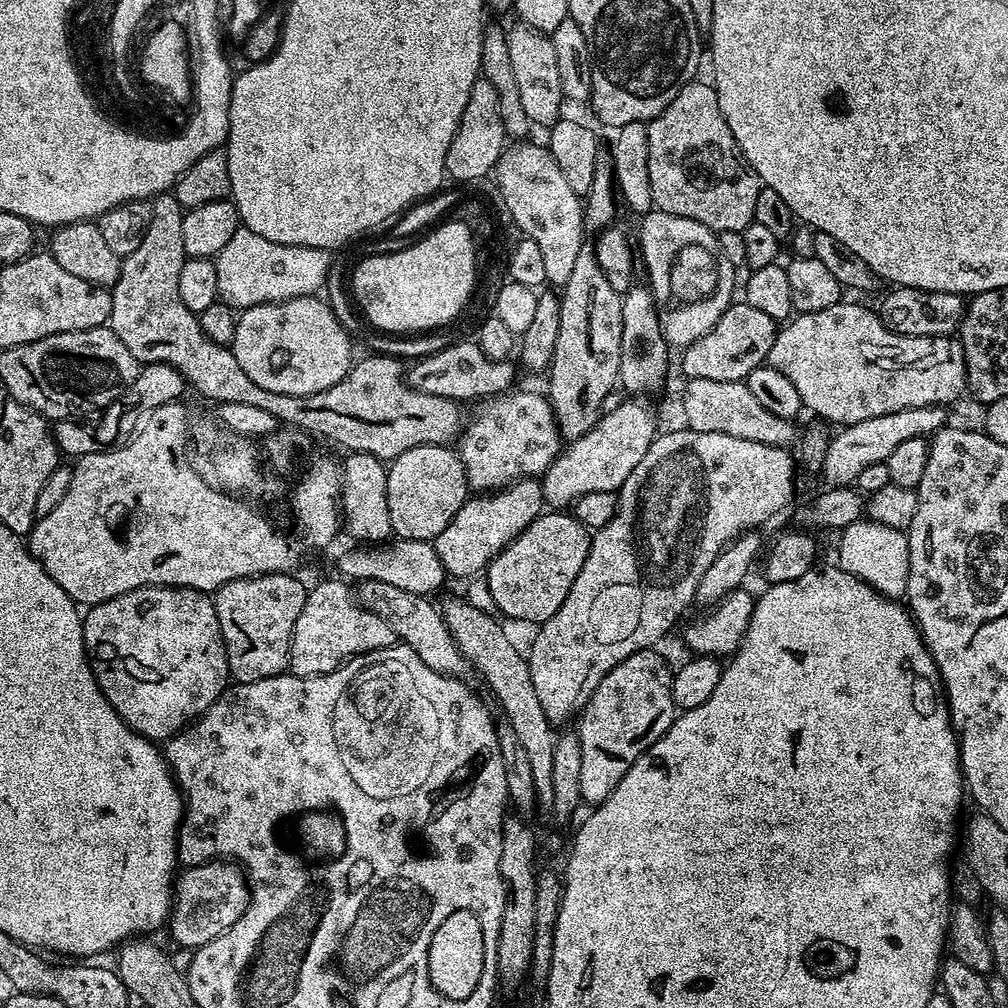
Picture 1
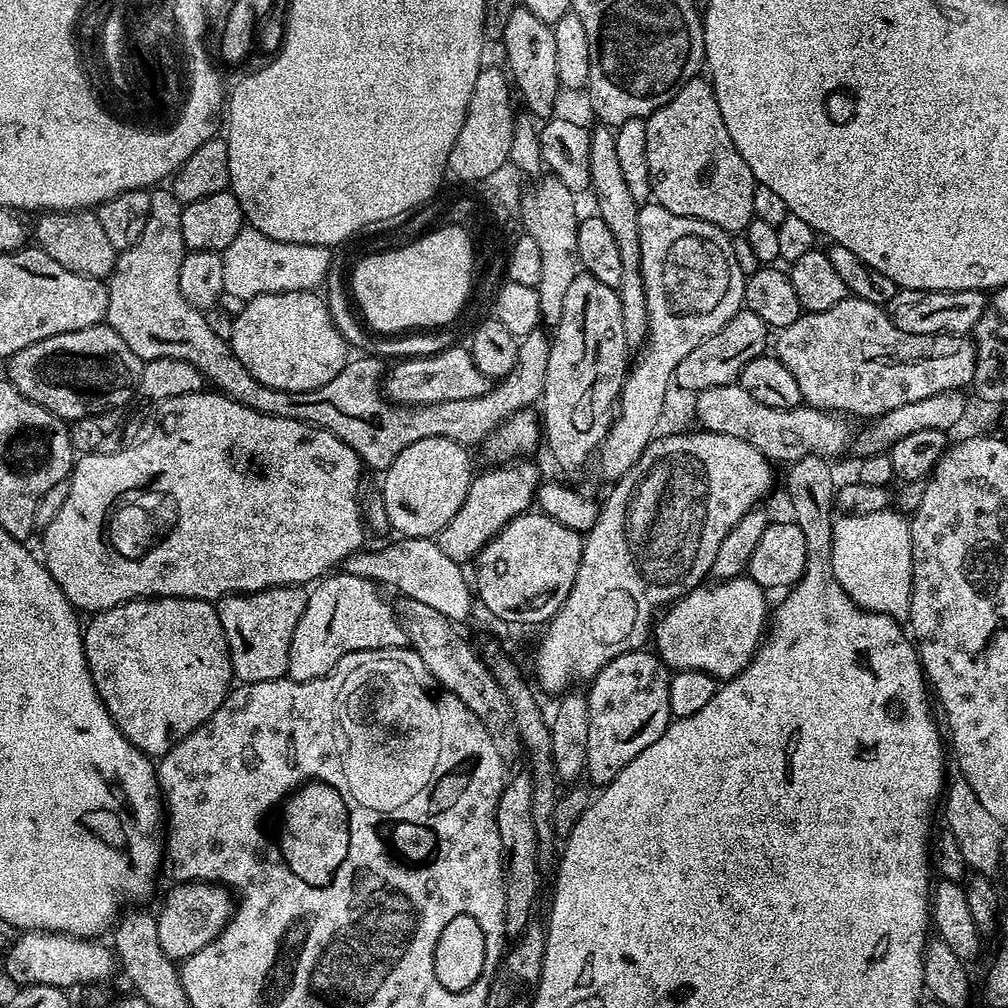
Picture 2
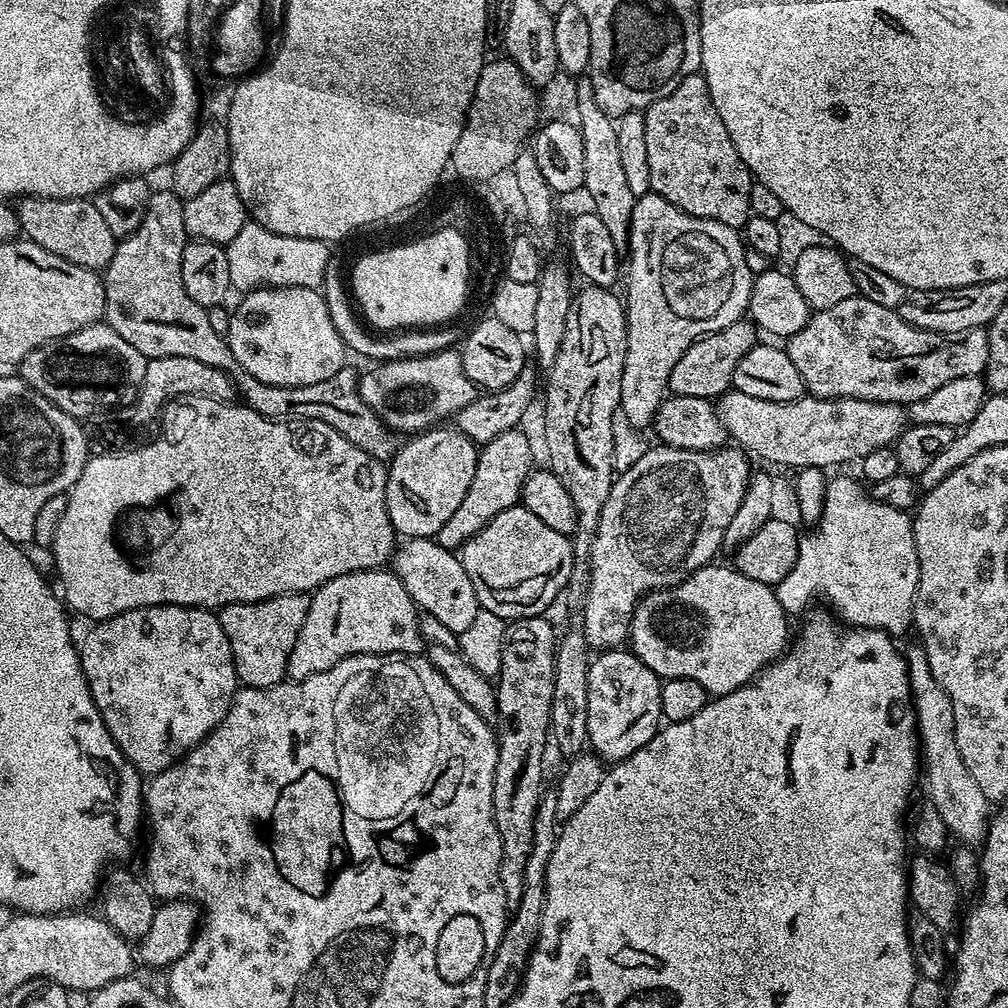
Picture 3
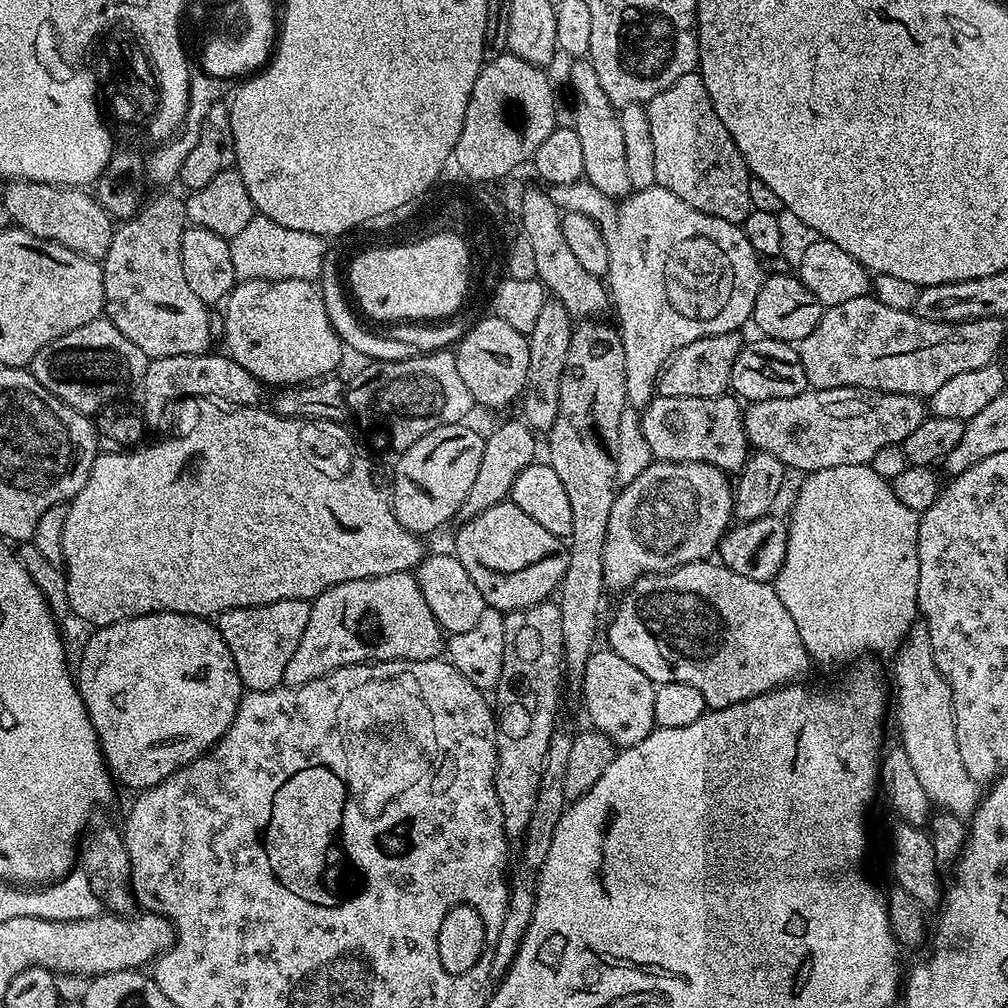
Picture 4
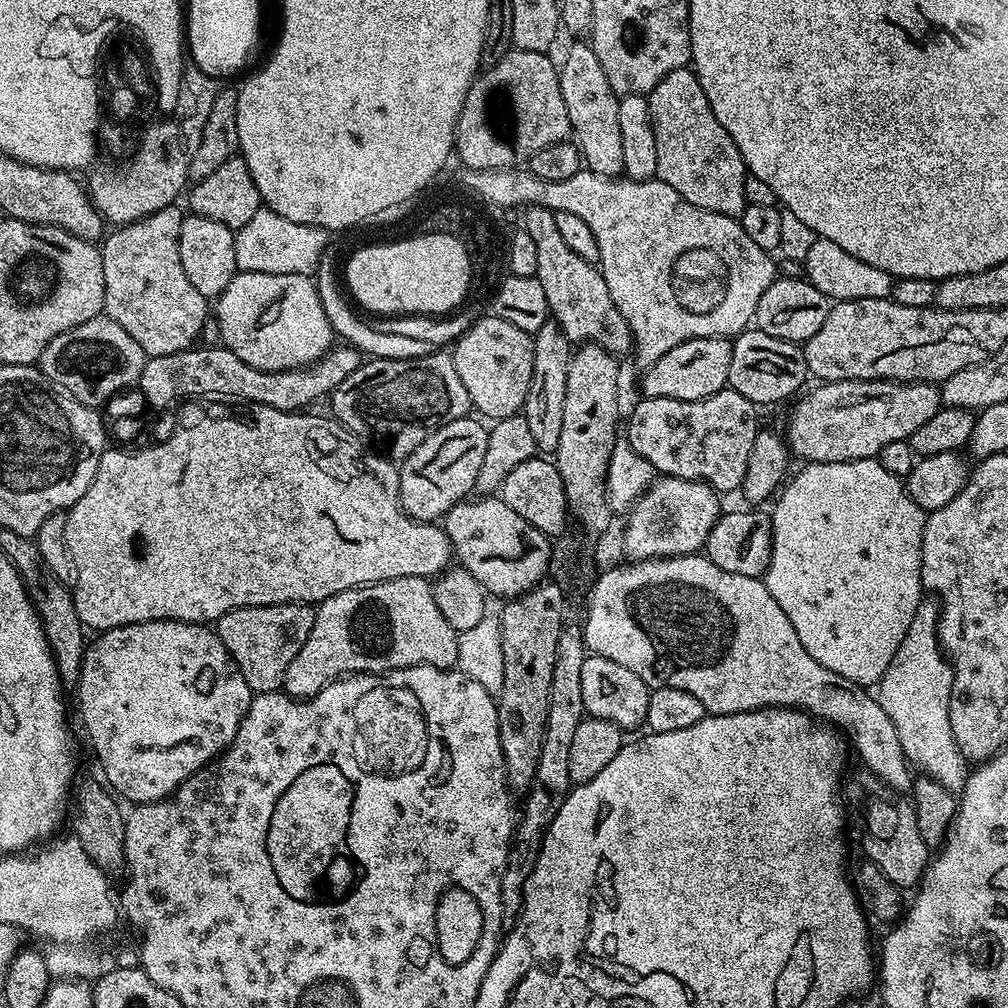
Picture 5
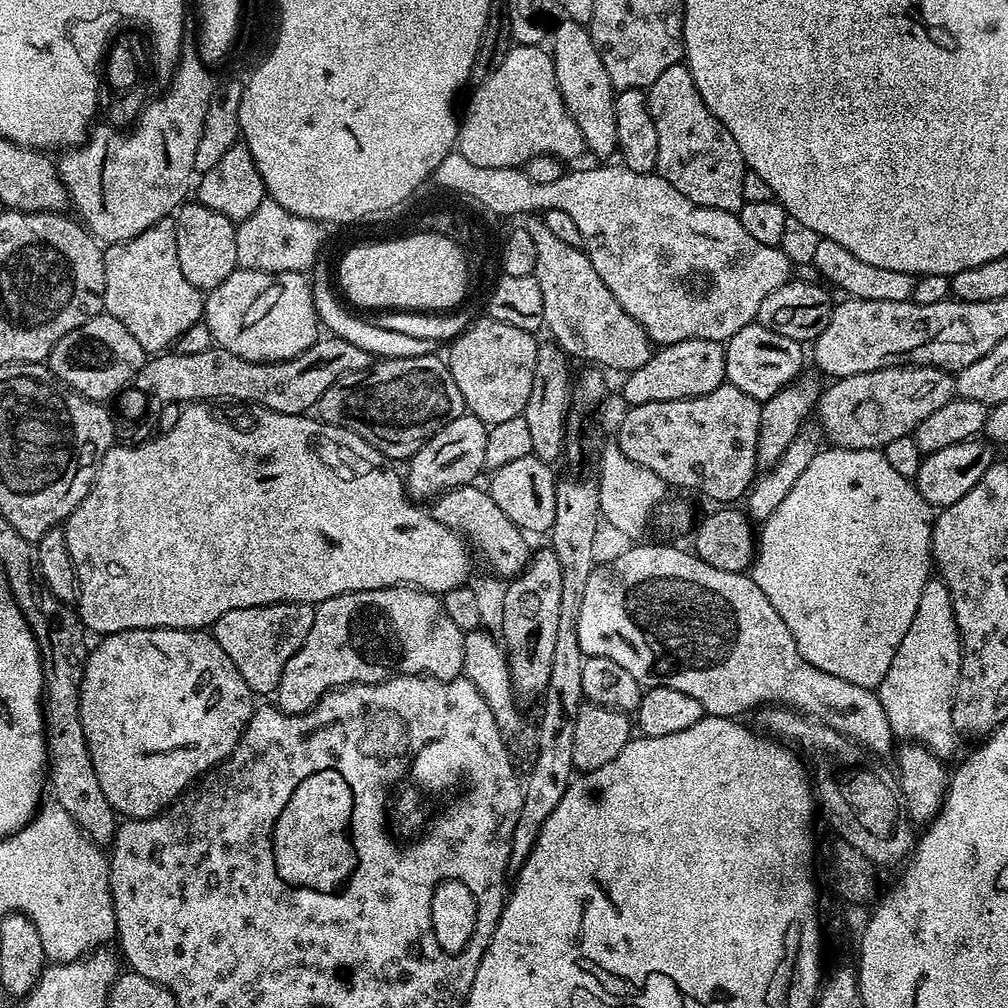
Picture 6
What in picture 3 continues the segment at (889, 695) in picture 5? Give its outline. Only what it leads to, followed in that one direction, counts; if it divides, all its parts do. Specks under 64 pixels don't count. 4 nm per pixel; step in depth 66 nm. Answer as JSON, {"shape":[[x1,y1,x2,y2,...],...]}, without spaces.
{"shape":[[923,647,907,649,908,681,912,691,912,705,916,710,916,730,918,747,922,753,922,780,928,783,927,803,942,818,949,833,956,836,961,845,980,846,988,836,990,823,990,802,986,794,978,787,978,782,970,778,966,770,966,762,962,762,962,754,958,754,958,742,954,734,954,710,950,706,950,698,942,686,930,674,930,662,926,662]]}

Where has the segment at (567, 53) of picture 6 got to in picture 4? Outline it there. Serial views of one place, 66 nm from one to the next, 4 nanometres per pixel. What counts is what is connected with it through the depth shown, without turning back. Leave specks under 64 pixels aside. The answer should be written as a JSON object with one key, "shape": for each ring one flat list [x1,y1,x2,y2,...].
{"shape":[[576,58,568,68,568,88,572,91,572,120,570,126,578,134,582,145,582,166,584,179,598,186,602,194,623,198,633,191,626,167,626,149,622,139,622,122,615,104,606,98,598,83,598,73,592,61]]}

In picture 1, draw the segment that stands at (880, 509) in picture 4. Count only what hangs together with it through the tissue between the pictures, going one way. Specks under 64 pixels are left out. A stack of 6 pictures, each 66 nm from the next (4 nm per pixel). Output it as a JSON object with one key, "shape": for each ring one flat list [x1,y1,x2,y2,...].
{"shape":[[867,518,854,521,843,529,840,536,839,567,854,574,859,580,866,580,871,588,884,596,900,598,908,590,908,538,901,529,882,526]]}

